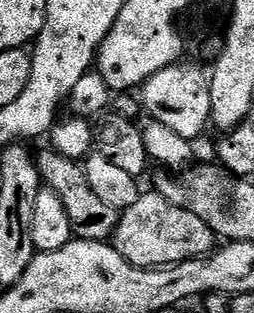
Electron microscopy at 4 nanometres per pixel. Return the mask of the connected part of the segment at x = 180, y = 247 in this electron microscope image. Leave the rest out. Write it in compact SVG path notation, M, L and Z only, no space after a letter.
M154 191L140 192L133 207L122 210L119 226L113 238L115 250L133 267L159 269L162 265L176 265L194 257L206 257L216 248L215 233L193 211L185 211Z

